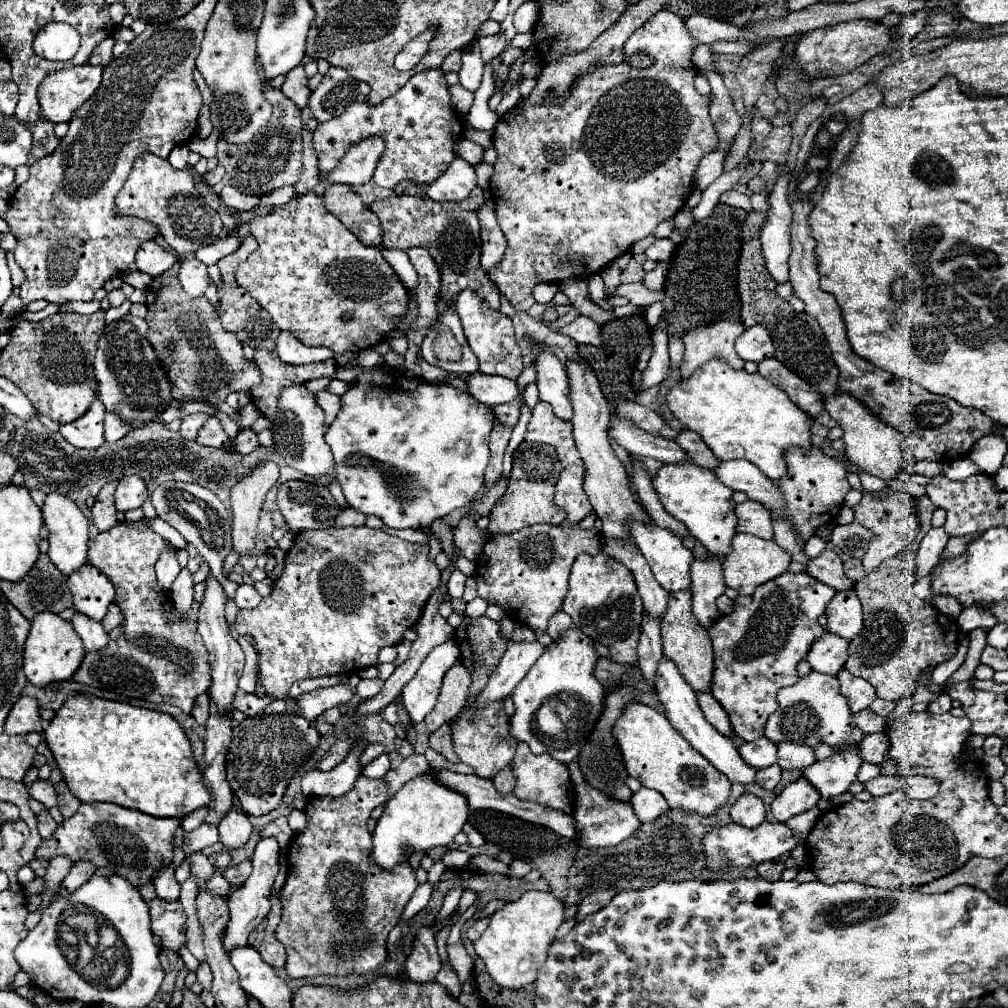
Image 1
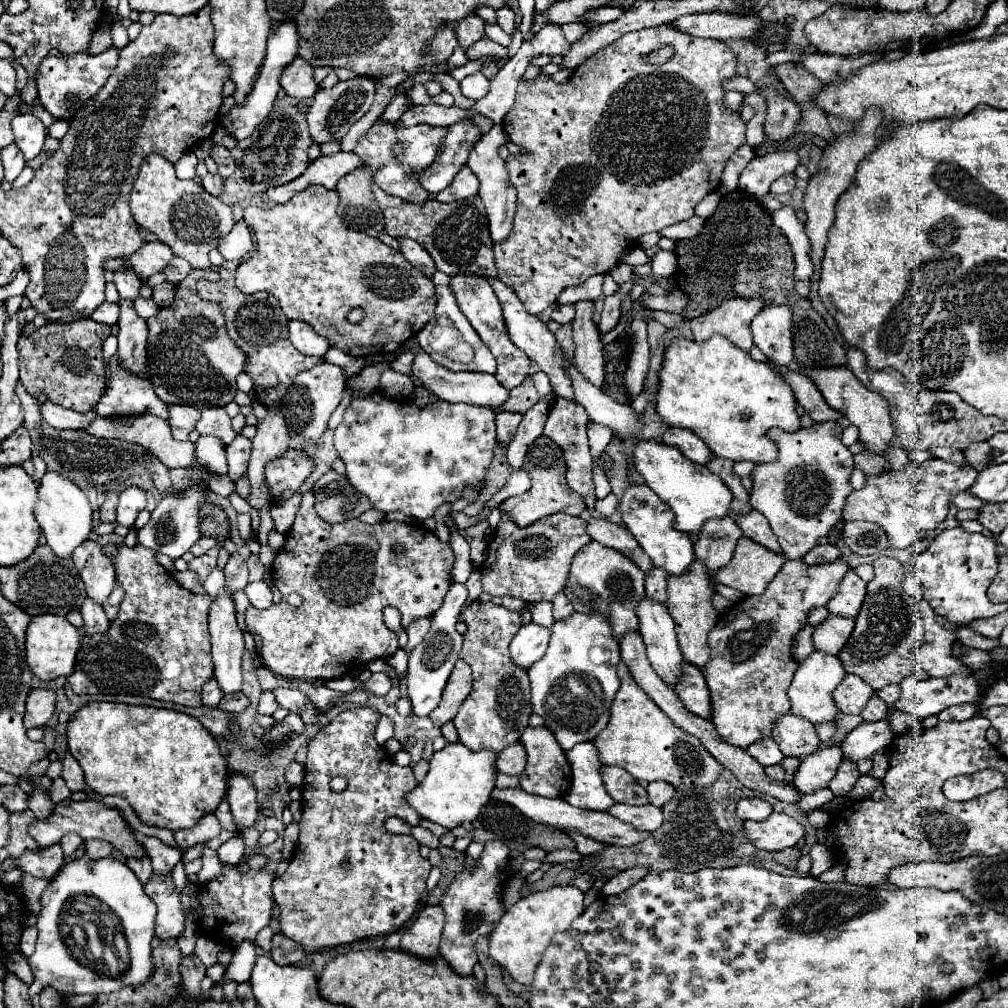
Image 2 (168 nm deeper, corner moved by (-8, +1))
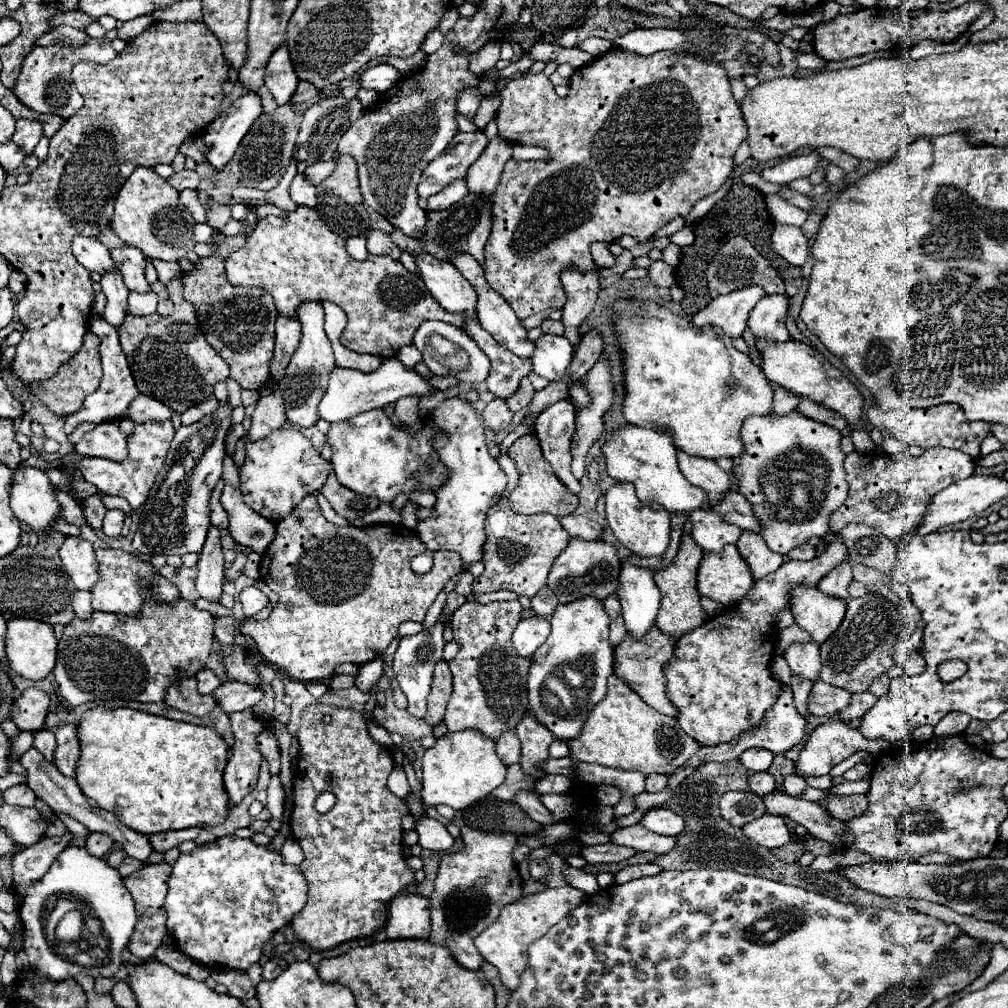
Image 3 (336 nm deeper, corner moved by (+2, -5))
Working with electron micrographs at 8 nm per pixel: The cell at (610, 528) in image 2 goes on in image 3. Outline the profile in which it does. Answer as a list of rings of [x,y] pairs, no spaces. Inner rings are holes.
[[[577,514],[559,516],[559,522],[571,536],[579,536],[585,540],[599,540],[601,536],[601,526],[587,516],[577,516]]]

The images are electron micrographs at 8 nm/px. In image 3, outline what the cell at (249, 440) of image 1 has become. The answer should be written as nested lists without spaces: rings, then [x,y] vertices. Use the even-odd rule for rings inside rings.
[[[225,456],[223,464],[225,488],[221,494],[221,504],[229,514],[229,534],[235,544],[251,548],[257,554],[263,554],[277,536],[273,522],[255,514],[243,502],[243,496],[237,488],[237,466],[231,456]]]

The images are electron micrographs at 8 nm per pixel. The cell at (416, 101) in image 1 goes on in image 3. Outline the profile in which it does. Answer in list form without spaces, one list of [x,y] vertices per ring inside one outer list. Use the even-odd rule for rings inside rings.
[[[459,132],[457,144],[449,146],[441,156],[437,156],[423,170],[419,182],[419,196],[429,198],[449,186],[453,180],[465,178],[469,166],[479,158],[487,146],[487,136],[483,132]]]

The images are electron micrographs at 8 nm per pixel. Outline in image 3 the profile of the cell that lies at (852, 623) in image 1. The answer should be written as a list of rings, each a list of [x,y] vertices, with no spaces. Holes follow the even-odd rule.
[[[845,560],[841,562],[837,568],[833,568],[827,576],[823,576],[817,584],[817,588],[821,588],[821,592],[829,594],[829,596],[839,596],[839,598],[847,598],[847,588],[851,584],[853,576],[851,576],[851,564]]]

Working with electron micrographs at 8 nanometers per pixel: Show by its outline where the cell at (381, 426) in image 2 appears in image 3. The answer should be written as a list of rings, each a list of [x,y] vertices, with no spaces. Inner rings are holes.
[[[369,410],[351,420],[331,424],[327,434],[327,442],[333,448],[333,470],[337,480],[363,496],[375,496],[381,502],[393,502],[399,492],[411,490],[435,490],[445,482],[447,468],[441,466],[437,454],[431,446],[433,440],[433,426],[425,424],[419,434],[411,436],[401,428],[395,428],[385,412]]]

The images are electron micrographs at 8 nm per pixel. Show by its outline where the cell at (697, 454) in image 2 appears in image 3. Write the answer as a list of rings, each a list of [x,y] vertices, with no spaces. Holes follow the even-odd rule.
[[[677,452],[677,460],[679,460],[679,468],[685,474],[685,478],[701,488],[707,494],[707,502],[709,506],[715,506],[723,500],[723,496],[731,490],[731,480],[729,474],[723,472],[713,460],[709,458],[695,458],[689,456],[685,452]]]

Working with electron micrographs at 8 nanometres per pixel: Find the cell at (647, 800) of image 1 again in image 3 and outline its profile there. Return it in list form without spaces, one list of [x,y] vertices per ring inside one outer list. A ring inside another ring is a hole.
[[[651,774],[651,776],[647,776],[647,780],[645,780],[645,790],[647,792],[659,792],[659,790],[663,790],[665,786],[667,786],[667,774]]]

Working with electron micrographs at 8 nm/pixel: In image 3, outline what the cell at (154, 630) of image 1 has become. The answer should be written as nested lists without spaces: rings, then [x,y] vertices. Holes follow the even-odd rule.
[[[147,594],[141,618],[93,612],[89,620],[73,618],[57,642],[57,664],[53,676],[61,696],[71,706],[101,700],[161,702],[165,688],[183,674],[197,674],[213,646],[213,616],[179,600],[173,606],[159,606]]]

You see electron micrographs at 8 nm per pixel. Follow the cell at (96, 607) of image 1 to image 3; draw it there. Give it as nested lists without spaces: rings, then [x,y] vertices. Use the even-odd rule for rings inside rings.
[[[67,536],[59,548],[59,558],[71,576],[77,590],[91,590],[99,578],[99,564],[91,542],[75,536]]]

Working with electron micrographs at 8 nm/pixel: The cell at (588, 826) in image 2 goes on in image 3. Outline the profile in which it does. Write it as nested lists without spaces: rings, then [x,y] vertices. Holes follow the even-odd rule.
[[[635,824],[631,828],[619,828],[611,834],[613,844],[619,846],[631,846],[635,850],[643,852],[655,852],[655,854],[665,854],[671,852],[677,846],[675,836],[663,836],[663,834],[653,834],[641,824]]]

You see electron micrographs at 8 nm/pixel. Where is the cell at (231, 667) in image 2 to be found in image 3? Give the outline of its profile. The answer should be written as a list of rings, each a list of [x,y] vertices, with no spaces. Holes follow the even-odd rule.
[[[211,524],[197,562],[199,574],[195,580],[195,588],[201,594],[201,598],[215,602],[221,596],[223,572],[225,572],[223,564],[225,564],[225,558],[221,552],[221,534],[219,534],[219,528]]]

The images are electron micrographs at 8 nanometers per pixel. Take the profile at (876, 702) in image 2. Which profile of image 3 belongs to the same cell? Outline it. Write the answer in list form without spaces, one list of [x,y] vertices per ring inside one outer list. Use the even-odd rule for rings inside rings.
[[[857,692],[851,696],[849,706],[845,710],[841,710],[841,718],[843,720],[861,718],[869,708],[873,708],[875,702],[877,702],[877,696],[873,696],[871,692]]]

